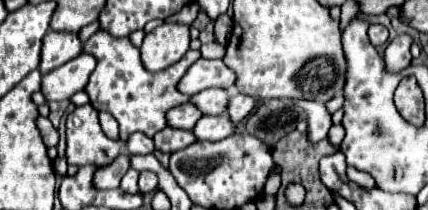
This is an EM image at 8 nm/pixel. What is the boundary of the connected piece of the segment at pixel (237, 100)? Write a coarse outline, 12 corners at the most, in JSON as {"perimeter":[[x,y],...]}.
{"perimeter":[[253,96],[229,98],[229,118],[239,124],[257,106]]}

